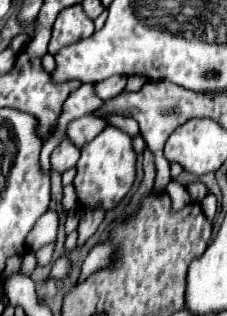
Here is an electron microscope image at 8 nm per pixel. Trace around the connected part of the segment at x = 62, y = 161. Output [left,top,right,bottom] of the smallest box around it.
[51,139,79,173]

